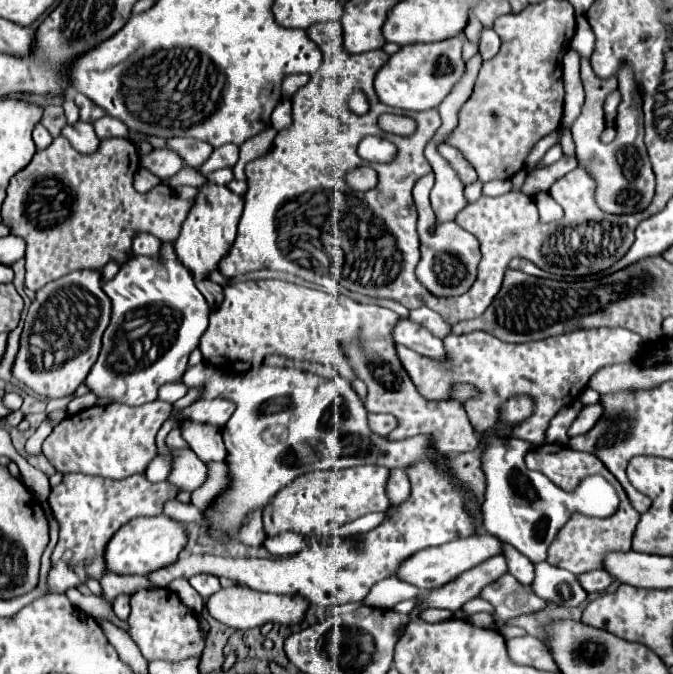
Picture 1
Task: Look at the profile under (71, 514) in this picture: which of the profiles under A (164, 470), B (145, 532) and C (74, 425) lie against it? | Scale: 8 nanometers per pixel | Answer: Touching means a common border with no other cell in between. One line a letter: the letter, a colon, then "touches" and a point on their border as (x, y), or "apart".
A: touches (153, 481)
B: touches (120, 529)
C: touches (101, 476)

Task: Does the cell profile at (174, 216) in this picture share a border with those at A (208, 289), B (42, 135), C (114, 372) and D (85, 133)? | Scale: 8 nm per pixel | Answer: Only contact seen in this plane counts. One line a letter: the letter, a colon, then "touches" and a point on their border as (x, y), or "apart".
A: apart
B: touches (47, 146)
C: touches (127, 260)
D: touches (77, 150)

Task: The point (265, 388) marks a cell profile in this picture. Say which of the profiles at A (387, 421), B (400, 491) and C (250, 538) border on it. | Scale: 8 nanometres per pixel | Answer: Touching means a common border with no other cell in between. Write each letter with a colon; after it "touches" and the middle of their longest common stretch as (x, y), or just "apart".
A: touches (371, 430)
B: touches (396, 468)
C: touches (247, 518)

